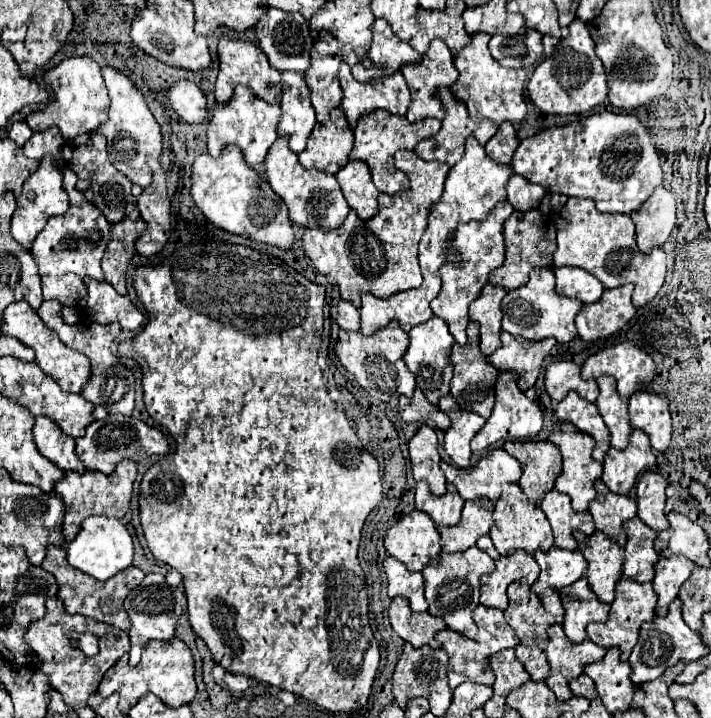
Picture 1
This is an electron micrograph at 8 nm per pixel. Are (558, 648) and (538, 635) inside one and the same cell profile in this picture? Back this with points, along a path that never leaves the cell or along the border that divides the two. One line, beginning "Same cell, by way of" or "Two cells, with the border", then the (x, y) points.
Two cells, with the border (545, 680), (550, 675), (550, 665), (548, 664), (547, 659), (547, 647), (550, 641), (549, 629), (552, 626), (555, 626), (556, 624), (562, 624)

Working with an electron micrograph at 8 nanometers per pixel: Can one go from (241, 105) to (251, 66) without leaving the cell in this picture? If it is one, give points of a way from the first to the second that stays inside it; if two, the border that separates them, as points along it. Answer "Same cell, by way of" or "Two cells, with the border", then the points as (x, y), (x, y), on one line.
Two cells, with the border (236, 88), (243, 85), (243, 87), (252, 89), (253, 93), (258, 98), (264, 100), (264, 102), (279, 105)

